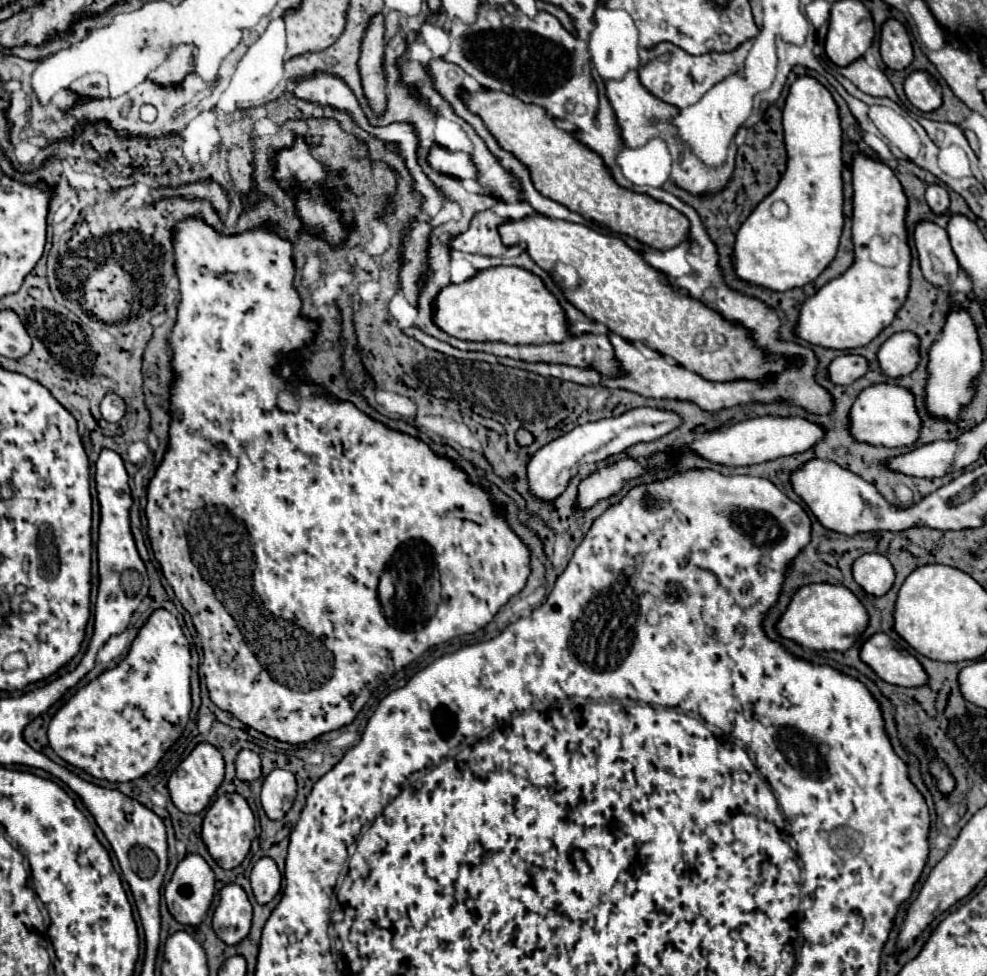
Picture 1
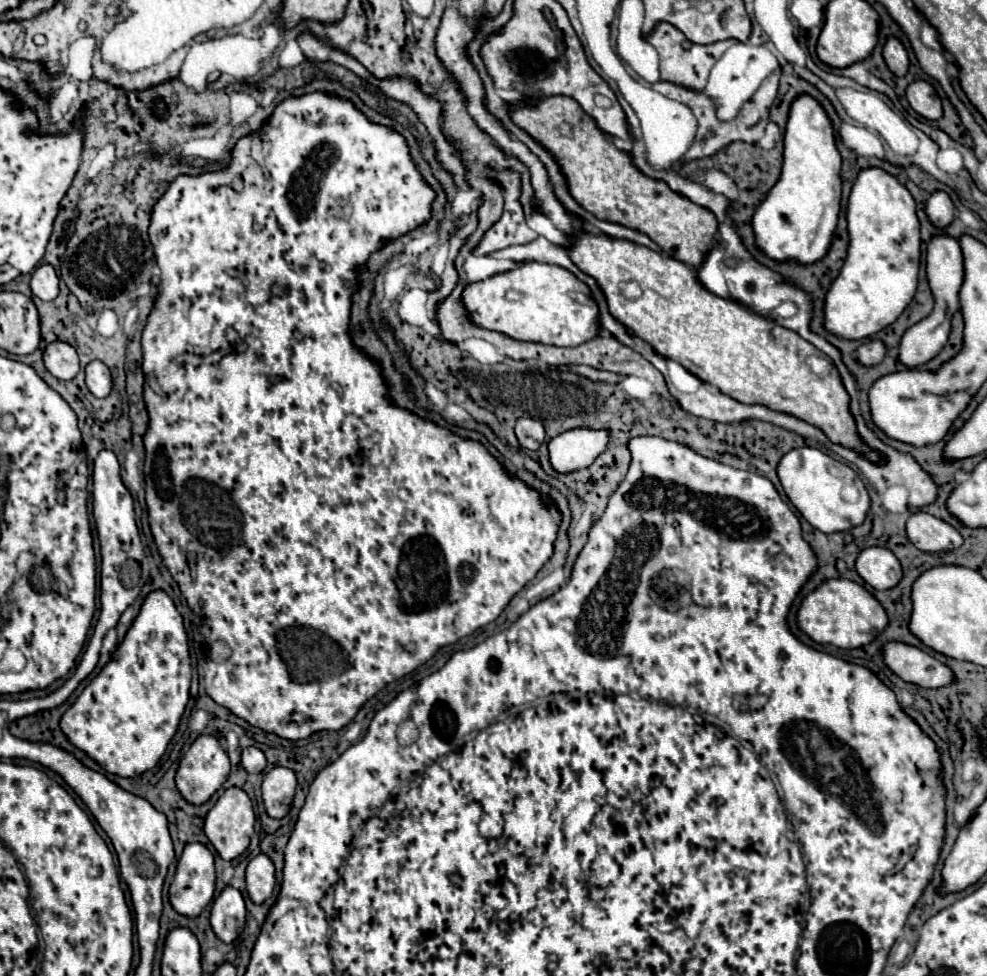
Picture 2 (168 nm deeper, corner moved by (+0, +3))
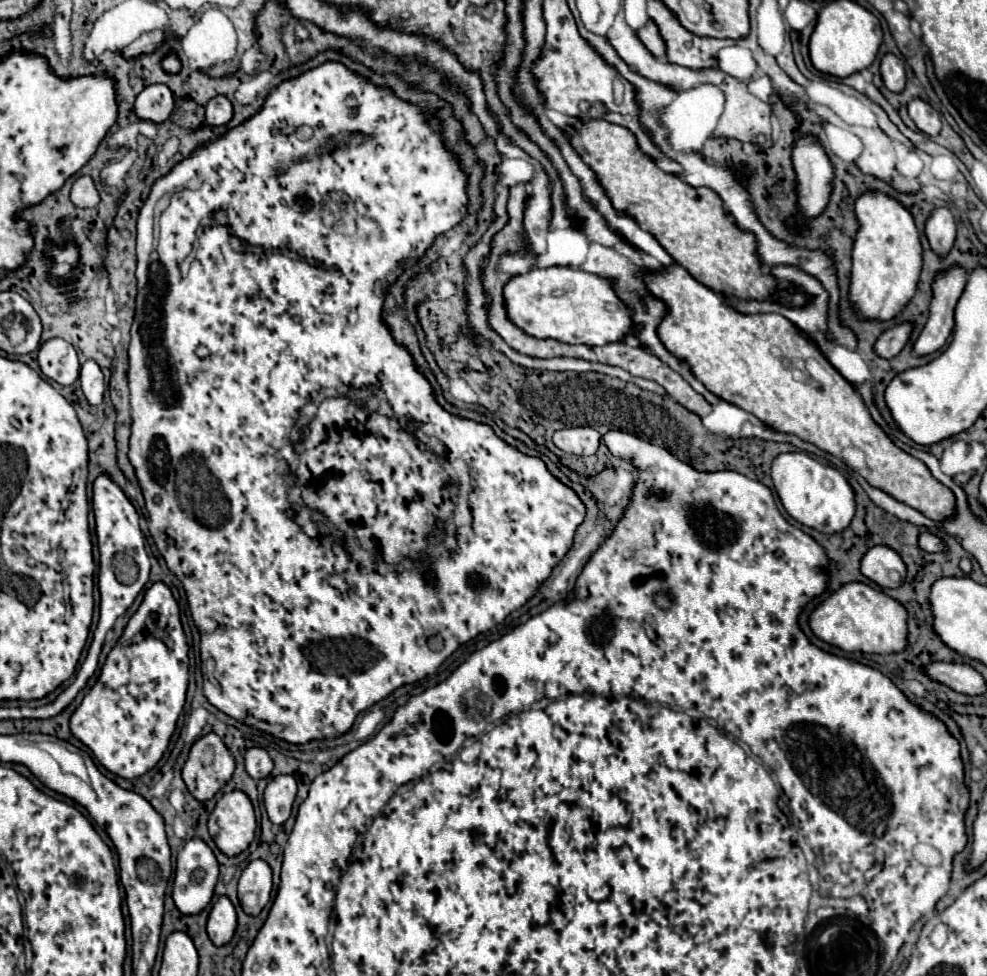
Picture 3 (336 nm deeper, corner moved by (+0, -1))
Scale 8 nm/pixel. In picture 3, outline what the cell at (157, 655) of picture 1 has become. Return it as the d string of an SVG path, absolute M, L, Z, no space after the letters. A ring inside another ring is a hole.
M154 582L146 590L136 614L126 624L118 644L108 654L100 670L98 682L92 686L92 690L84 696L82 704L72 714L70 730L82 744L86 744L94 752L94 756L106 770L122 778L138 778L150 768L154 768L162 758L164 750L168 748L170 736L176 728L176 720L184 708L186 686L188 644L178 616L178 602L174 600L170 588L164 582Z

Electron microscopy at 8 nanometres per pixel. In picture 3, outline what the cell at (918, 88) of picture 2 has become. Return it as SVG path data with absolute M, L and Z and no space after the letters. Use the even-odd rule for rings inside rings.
M914 98L908 104L908 114L910 114L912 122L918 126L920 132L924 132L926 136L938 136L942 124L940 124L938 112L930 104L926 104L920 98Z

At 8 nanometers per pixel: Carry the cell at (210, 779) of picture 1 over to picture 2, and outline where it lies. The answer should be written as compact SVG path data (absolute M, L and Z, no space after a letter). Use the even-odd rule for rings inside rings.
M202 734L194 740L194 744L186 752L186 756L180 760L180 766L176 772L176 788L180 790L180 794L186 802L200 806L224 784L228 774L230 774L230 760L228 760L226 752L222 750L220 742L214 736Z

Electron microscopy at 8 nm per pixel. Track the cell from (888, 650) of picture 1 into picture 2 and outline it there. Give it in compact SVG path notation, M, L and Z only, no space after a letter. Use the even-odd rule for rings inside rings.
M886 642L882 648L884 664L904 682L922 688L942 688L952 684L952 672L930 654L902 642Z

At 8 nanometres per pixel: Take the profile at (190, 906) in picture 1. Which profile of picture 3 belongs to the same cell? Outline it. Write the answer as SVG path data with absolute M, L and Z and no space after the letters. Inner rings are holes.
M200 838L186 840L184 848L180 850L180 854L176 858L176 874L174 874L174 890L172 890L172 898L178 906L178 910L182 914L202 912L212 900L216 882L218 882L218 860L216 860L212 848Z

